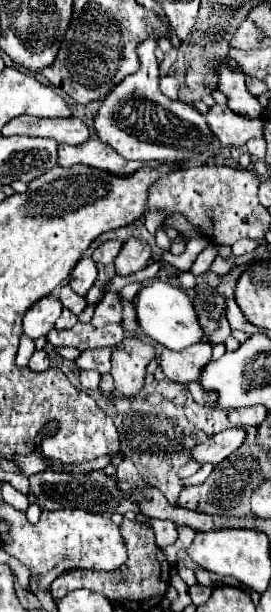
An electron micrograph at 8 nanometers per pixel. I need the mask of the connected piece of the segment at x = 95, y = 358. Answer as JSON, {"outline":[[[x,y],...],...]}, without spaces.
{"outline":[[[119,346],[113,348],[101,348],[101,350],[85,350],[81,352],[81,356],[77,358],[77,366],[81,370],[97,370],[101,374],[111,370],[111,354],[117,350]]]}

